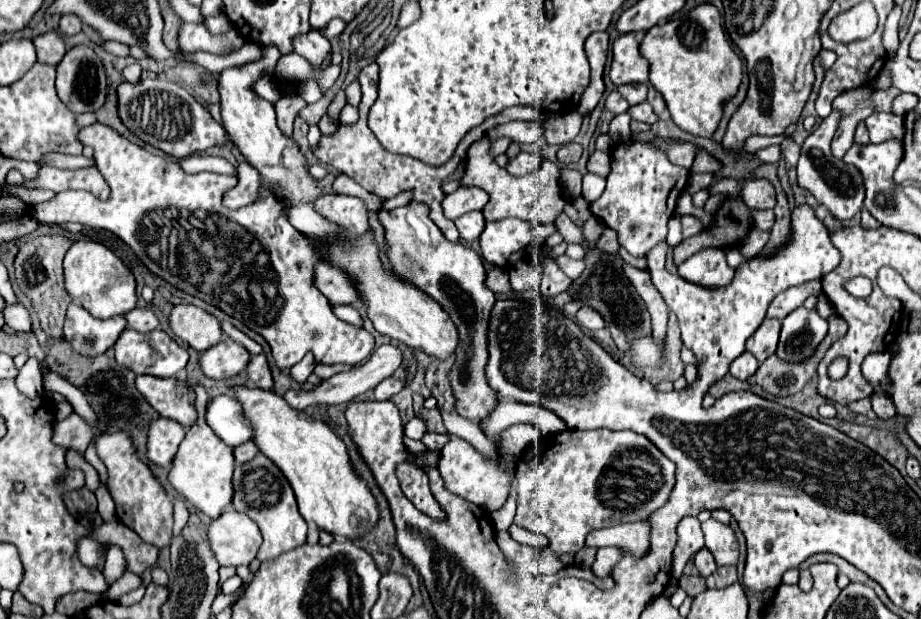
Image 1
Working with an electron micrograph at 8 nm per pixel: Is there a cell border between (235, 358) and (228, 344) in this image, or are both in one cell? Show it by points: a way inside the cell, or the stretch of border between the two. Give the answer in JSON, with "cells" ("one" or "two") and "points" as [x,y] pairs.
{"cells":"one","points":[[235,351]]}

